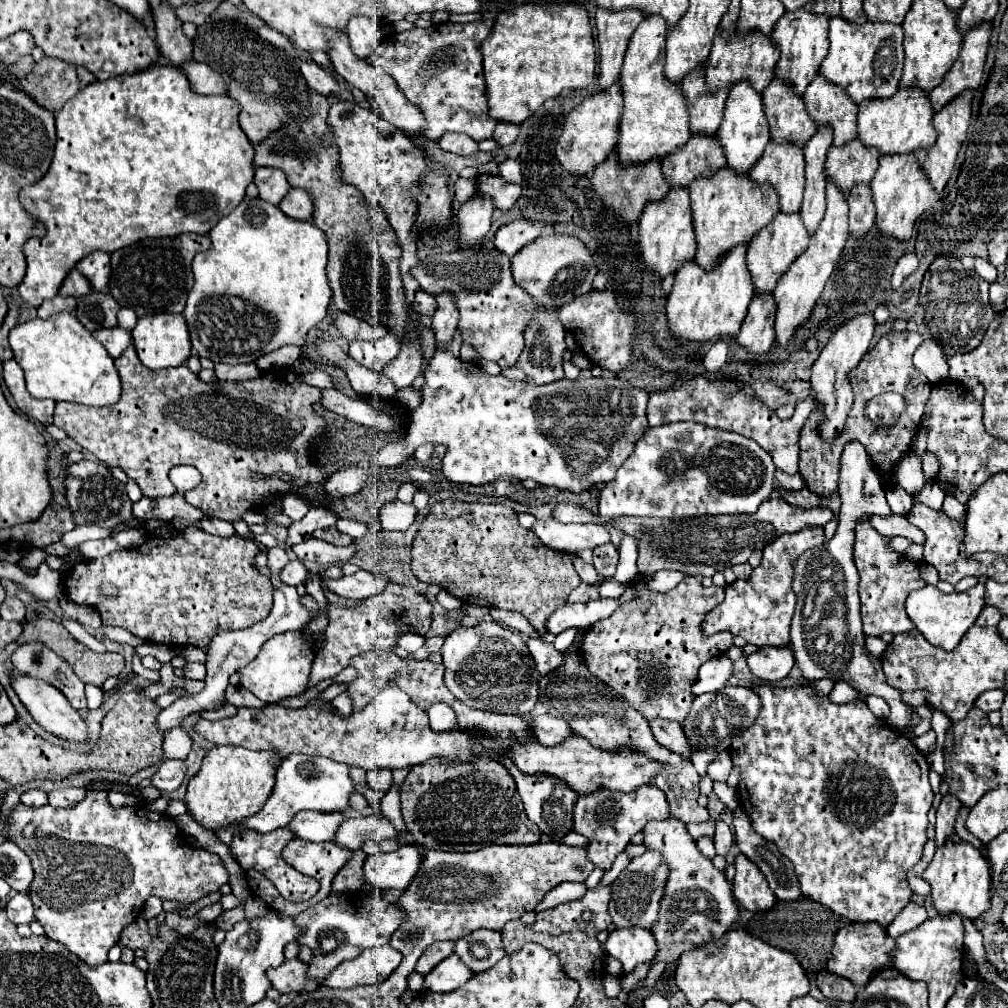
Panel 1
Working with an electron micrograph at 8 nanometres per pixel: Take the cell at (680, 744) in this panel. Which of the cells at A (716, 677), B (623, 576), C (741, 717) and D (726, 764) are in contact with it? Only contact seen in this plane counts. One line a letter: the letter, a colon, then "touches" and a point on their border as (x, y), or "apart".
A: apart
B: apart
C: touches (688, 740)
D: apart

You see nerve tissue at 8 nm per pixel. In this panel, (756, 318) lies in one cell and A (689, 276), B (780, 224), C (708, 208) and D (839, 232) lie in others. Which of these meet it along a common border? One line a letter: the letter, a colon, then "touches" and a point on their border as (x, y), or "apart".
A: touches (745, 316)
B: touches (764, 293)
C: apart
D: touches (774, 317)

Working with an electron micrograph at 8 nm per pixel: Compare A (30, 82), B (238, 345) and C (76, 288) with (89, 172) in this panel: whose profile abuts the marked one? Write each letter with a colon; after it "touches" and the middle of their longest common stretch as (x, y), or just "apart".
A: touches (68, 99)
B: touches (225, 214)
C: touches (63, 280)

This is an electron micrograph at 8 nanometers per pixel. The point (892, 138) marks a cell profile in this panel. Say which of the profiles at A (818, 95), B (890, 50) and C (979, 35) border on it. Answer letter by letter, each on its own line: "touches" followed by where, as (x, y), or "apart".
A: touches (857, 120)
B: touches (879, 97)
C: touches (930, 102)

